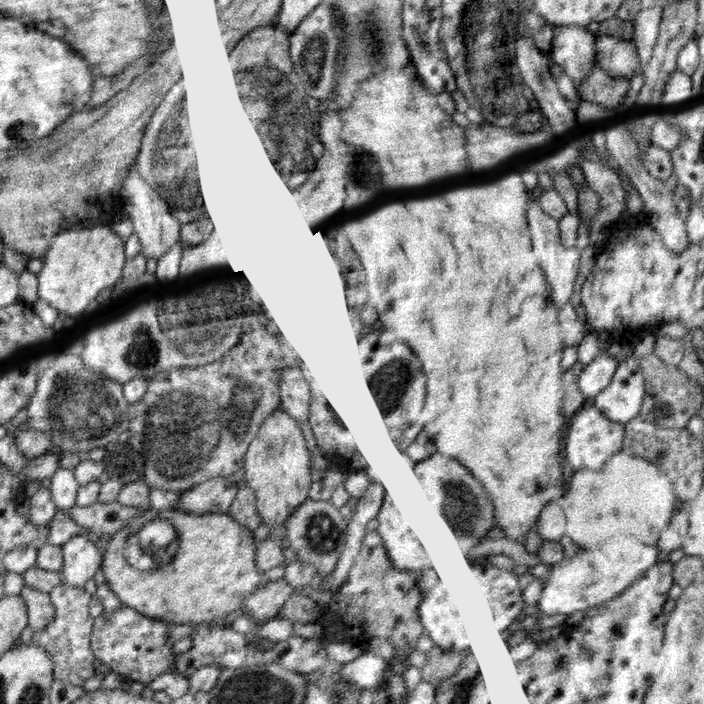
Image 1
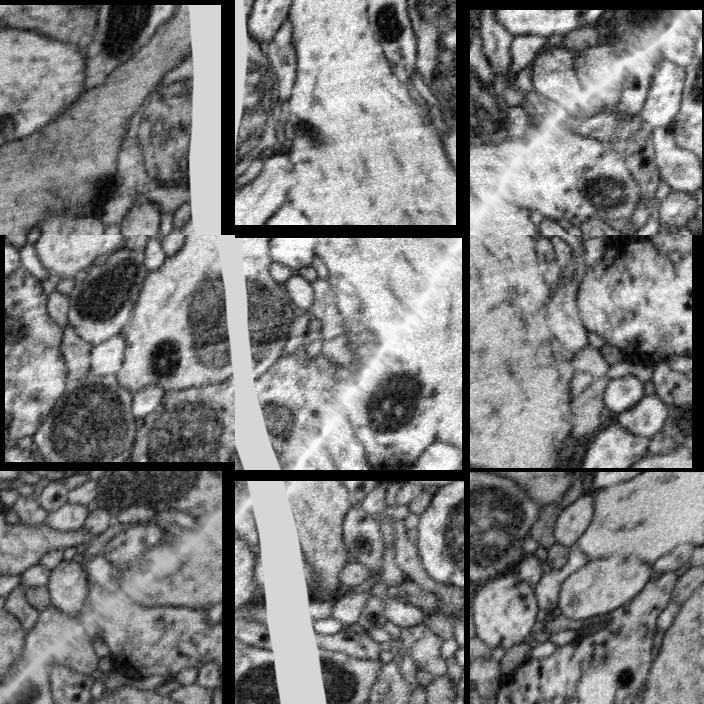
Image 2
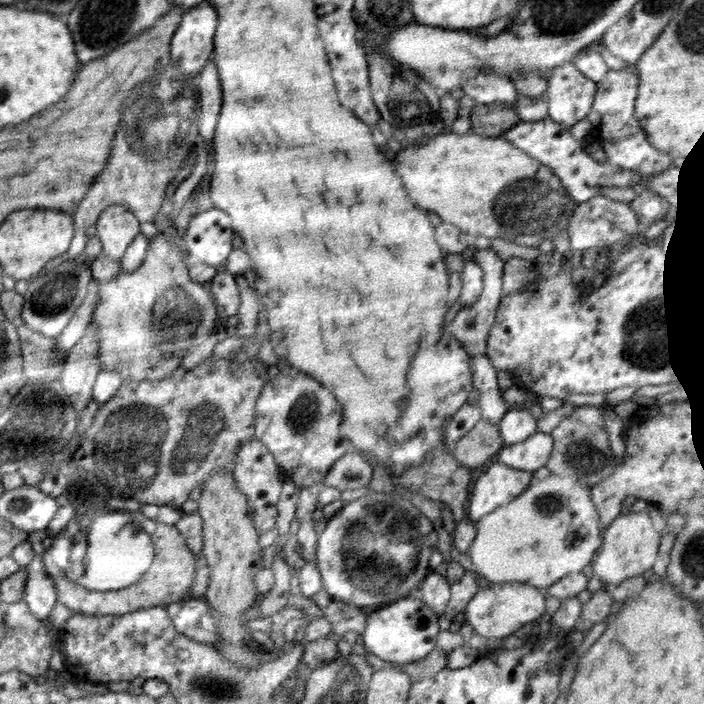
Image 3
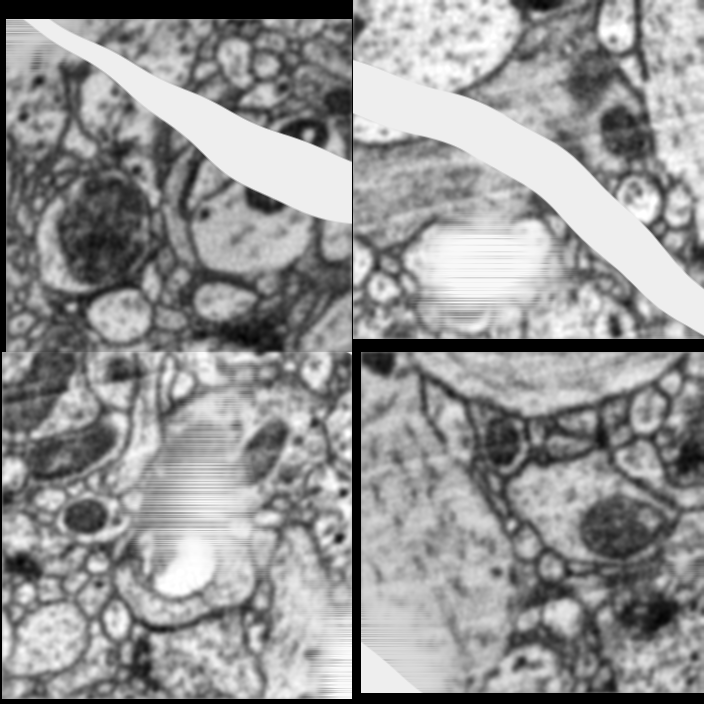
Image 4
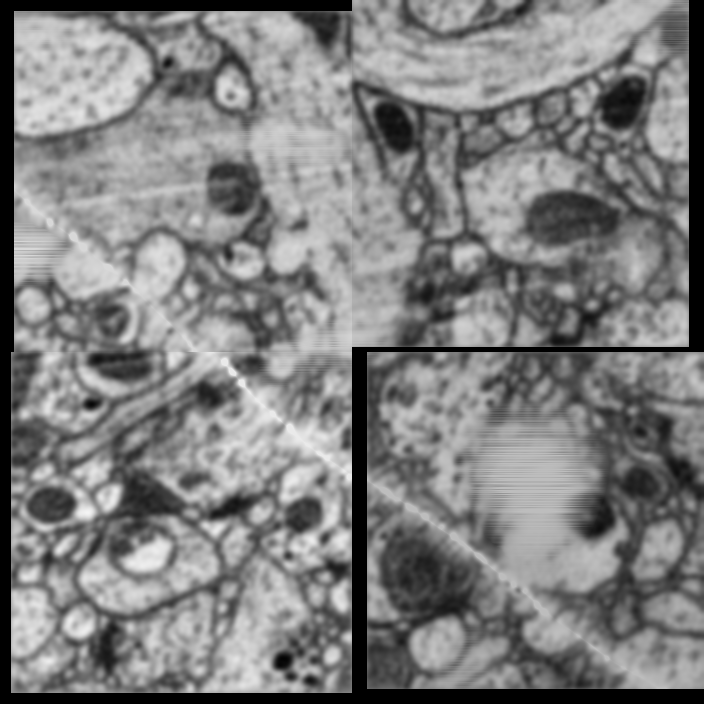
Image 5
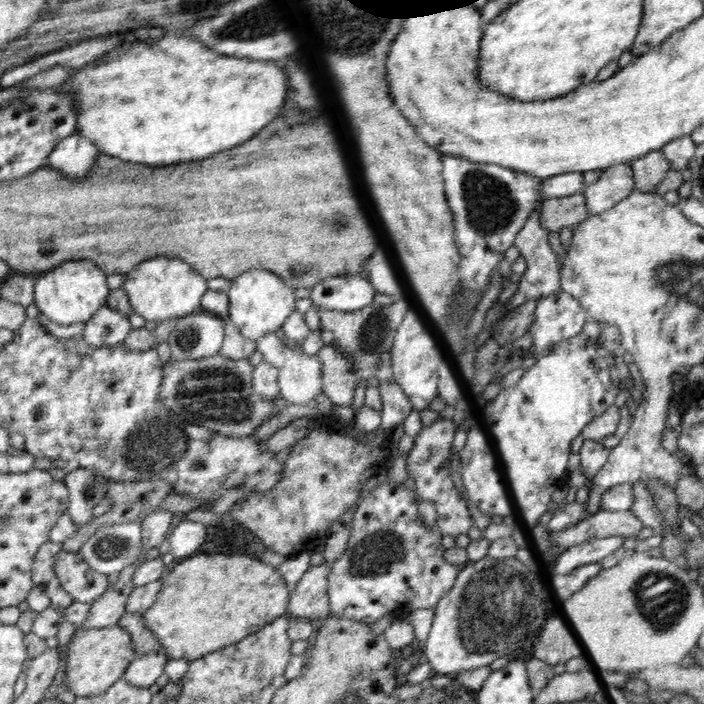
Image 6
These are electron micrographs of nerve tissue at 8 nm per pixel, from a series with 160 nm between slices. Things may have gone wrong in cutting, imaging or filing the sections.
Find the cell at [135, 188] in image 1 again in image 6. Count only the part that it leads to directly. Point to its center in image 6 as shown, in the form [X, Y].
[260, 303]

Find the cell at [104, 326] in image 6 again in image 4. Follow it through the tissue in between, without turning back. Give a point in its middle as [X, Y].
[383, 288]

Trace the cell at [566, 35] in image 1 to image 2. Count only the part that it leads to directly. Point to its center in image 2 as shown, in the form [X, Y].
[556, 80]

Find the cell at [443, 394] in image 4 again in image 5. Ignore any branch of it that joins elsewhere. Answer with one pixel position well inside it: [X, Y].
[396, 125]

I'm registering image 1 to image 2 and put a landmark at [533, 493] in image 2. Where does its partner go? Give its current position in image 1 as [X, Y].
[508, 485]

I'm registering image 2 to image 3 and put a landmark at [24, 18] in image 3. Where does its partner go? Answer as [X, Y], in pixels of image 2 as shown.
[47, 33]

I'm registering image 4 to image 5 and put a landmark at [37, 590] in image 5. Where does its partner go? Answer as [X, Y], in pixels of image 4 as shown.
[78, 603]

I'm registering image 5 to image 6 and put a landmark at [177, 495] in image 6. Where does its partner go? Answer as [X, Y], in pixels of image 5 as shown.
[106, 459]

